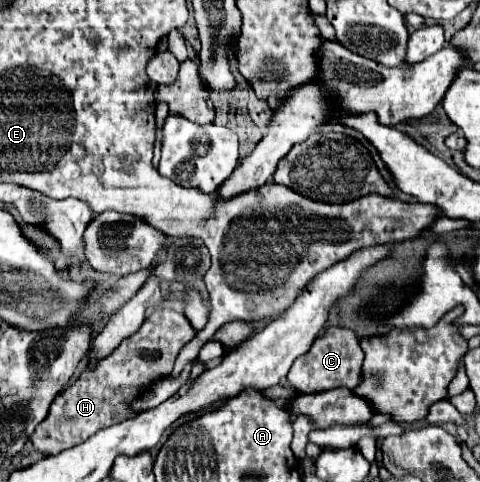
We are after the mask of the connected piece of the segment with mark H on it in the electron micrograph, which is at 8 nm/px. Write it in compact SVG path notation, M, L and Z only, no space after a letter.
M170 308L154 310L136 334L126 338L108 358L100 360L94 370L84 370L76 384L52 402L48 418L40 422L32 434L34 446L46 456L60 454L62 450L88 440L92 434L96 434L96 430L122 422L124 418L132 418L134 414L130 412L128 402L138 396L140 388L146 388L160 376L172 372L178 352L184 348L184 344L194 340L194 336L196 330L190 326L184 314Z

